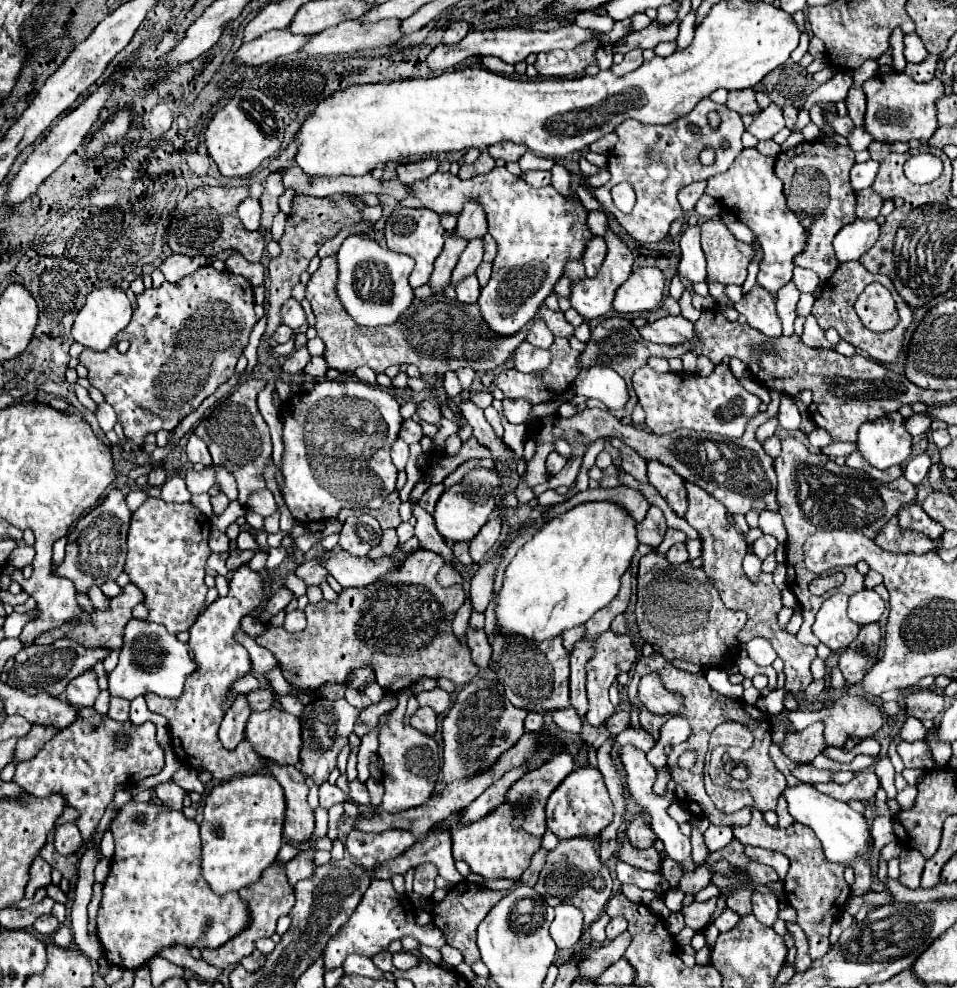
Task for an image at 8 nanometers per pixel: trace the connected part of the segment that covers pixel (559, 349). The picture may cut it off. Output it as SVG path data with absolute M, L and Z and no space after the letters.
M556 337L556 339L554 339L554 343L550 345L550 353L552 353L550 365L548 365L544 371L524 375L524 373L518 373L516 369L504 369L504 371L500 371L498 377L496 377L496 385L502 389L502 393L504 393L508 399L526 399L526 401L530 401L532 405L560 397L566 389L572 387L576 375L580 373L580 365L578 365L580 353L570 347L568 339L562 339L562 337Z

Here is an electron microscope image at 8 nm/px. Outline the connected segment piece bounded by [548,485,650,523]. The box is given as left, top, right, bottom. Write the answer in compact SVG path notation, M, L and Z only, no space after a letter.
M618 485L614 489L602 489L602 487L598 487L598 489L586 489L582 493L576 493L568 501L564 501L564 503L554 505L552 509L548 509L548 519L552 519L556 513L566 513L574 505L586 503L586 501L614 501L614 503L620 503L620 505L624 505L630 511L630 515L638 523L646 517L648 509L650 509L650 503L646 501L646 497L638 489L632 489L632 487L626 487L626 485Z

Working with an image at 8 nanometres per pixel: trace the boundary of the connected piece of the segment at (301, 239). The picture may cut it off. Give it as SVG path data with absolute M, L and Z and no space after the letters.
M296 195L292 201L292 213L286 219L284 235L280 239L282 253L274 259L270 259L270 307L268 307L268 325L264 337L270 339L272 333L278 327L278 311L286 299L290 299L290 291L294 285L298 285L300 275L308 269L310 259L318 253L318 249L324 245L324 241L332 239L342 227L362 223L360 211L364 209L364 203L348 199L348 195L328 195L328 197L310 197L310 195Z

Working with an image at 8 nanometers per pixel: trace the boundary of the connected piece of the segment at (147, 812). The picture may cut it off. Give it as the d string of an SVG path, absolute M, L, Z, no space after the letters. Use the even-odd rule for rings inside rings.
M128 803L126 807L122 807L122 811L118 813L118 817L112 821L110 831L114 835L114 843L116 843L116 853L112 859L112 867L108 873L108 879L104 883L104 897L98 909L98 939L102 943L104 949L104 957L108 959L110 965L116 965L120 969L138 969L144 963L148 963L158 951L162 951L164 947L172 947L172 945L186 945L186 947L220 947L226 941L230 941L232 937L236 937L238 933L242 933L248 925L250 925L250 911L248 905L240 899L238 893L226 893L226 895L216 895L212 893L210 885L206 883L206 879L202 877L202 845L200 845L200 833L198 833L198 825L196 821L190 821L184 817L182 811L168 811L162 805L150 805L150 803ZM204 921L210 921L210 927L204 931Z

